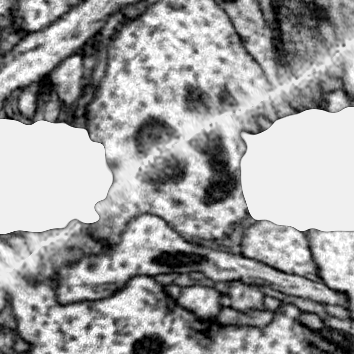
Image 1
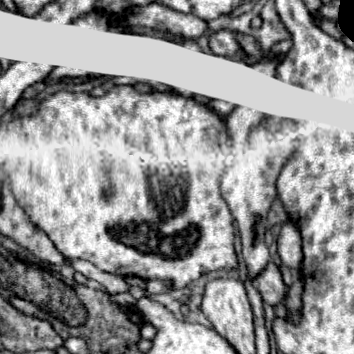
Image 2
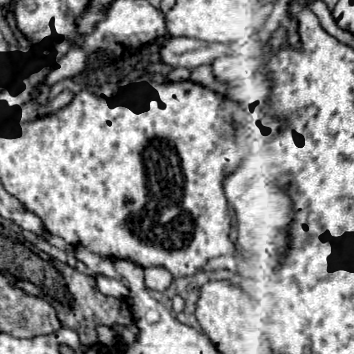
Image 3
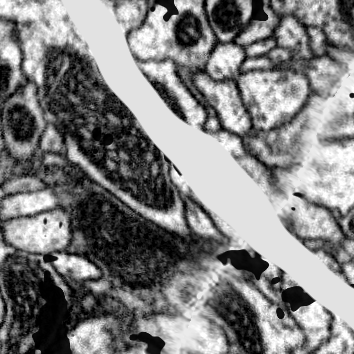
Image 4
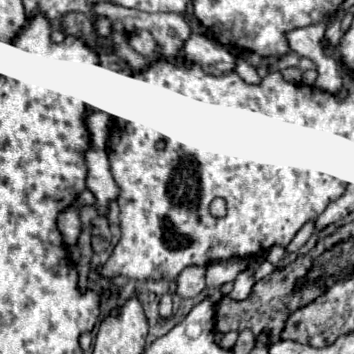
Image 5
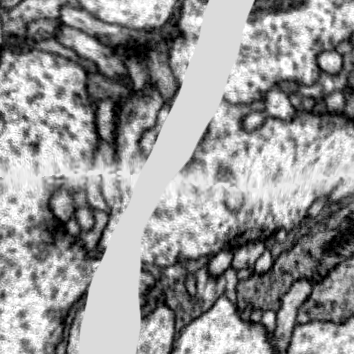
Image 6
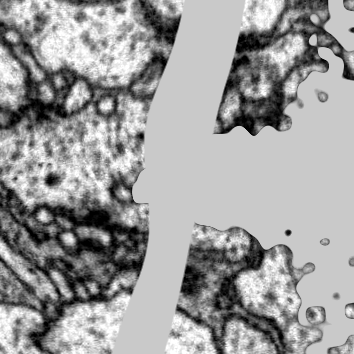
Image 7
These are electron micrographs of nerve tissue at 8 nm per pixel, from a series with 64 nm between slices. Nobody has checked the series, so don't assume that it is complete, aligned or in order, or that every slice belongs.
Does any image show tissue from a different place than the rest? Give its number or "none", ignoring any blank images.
4

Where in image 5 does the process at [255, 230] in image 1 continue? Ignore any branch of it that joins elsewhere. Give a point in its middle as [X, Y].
[119, 342]

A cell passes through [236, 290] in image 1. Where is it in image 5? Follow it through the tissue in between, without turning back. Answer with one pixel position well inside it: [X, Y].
[274, 177]

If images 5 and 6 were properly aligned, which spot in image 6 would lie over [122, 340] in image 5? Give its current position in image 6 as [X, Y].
[151, 327]

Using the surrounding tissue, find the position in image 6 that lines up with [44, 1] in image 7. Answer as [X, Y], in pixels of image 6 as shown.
[310, 14]

